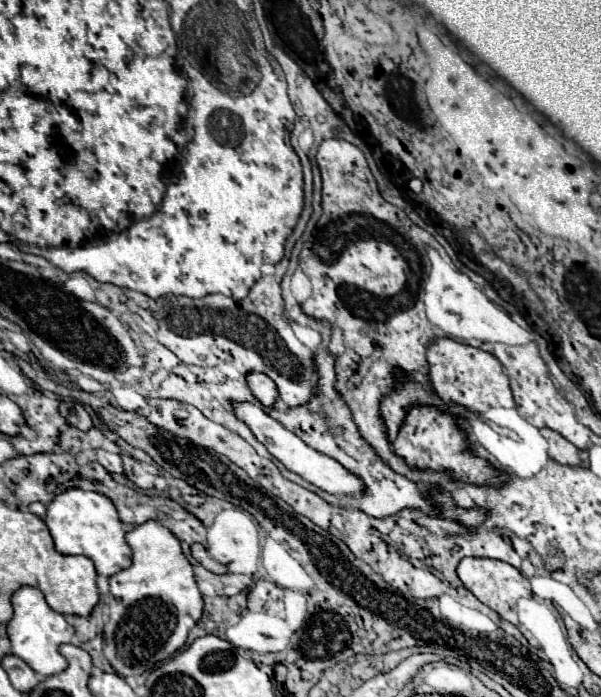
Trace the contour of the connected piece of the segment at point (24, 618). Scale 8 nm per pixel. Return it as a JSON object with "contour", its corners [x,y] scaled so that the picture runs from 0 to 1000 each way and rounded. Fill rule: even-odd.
{"contour":[[[37,841],[20,855],[20,872],[23,872],[23,884],[13,892],[13,915],[20,921],[20,938],[33,941],[57,964],[70,970],[87,970],[103,964],[113,950],[97,935],[97,927],[116,921],[116,915],[123,912],[123,901],[110,892],[110,887],[100,878],[90,878],[80,869],[70,846],[53,841]]]}

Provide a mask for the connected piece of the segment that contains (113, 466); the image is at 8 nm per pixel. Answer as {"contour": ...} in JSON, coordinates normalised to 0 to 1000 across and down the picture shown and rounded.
{"contour":[[[163,643],[163,646],[160,646],[160,657],[163,657],[163,663],[166,663],[180,677],[186,677],[186,680],[203,677],[203,660],[200,660],[196,651],[186,651],[186,648],[176,648],[176,646]]]}

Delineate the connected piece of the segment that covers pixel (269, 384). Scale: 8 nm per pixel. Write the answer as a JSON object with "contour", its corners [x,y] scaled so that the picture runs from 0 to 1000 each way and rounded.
{"contour":[[[413,534],[413,537],[409,537],[409,548],[413,548],[419,565],[423,565],[439,582],[456,580],[463,562],[459,562],[456,548],[453,548],[443,537],[436,537],[436,534]]]}

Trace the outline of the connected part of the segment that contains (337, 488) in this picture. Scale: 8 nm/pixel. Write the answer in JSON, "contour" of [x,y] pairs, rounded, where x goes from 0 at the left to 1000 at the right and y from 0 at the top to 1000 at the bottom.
{"contour":[[[386,577],[386,588],[389,588],[389,594],[419,617],[419,623],[446,643],[446,648],[449,648],[456,657],[463,657],[479,674],[499,680],[506,689],[512,689],[512,692],[526,694],[529,700],[536,700],[536,703],[542,703],[542,706],[549,706],[549,709],[559,709],[559,712],[602,706],[606,694],[602,694],[602,689],[596,689],[596,683],[589,683],[589,680],[582,680],[579,674],[572,674],[572,671],[569,671],[559,660],[552,660],[549,654],[532,651],[532,648],[526,648],[522,643],[509,640],[489,620],[476,617],[463,603],[449,600],[449,594],[443,594],[439,585],[423,582],[423,580],[416,580],[416,577]]]}

